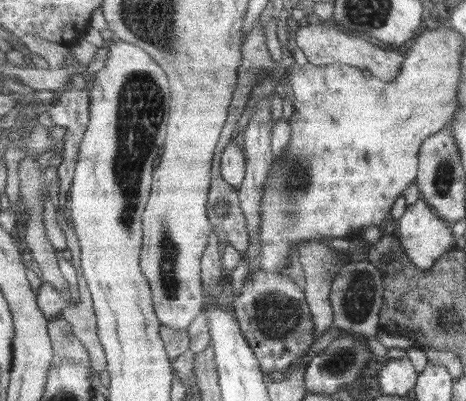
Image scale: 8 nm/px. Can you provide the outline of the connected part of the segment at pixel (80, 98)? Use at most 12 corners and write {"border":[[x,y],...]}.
{"border":[[70,89],[50,103],[55,125],[67,129],[57,168],[68,201],[89,126],[88,90]]}

